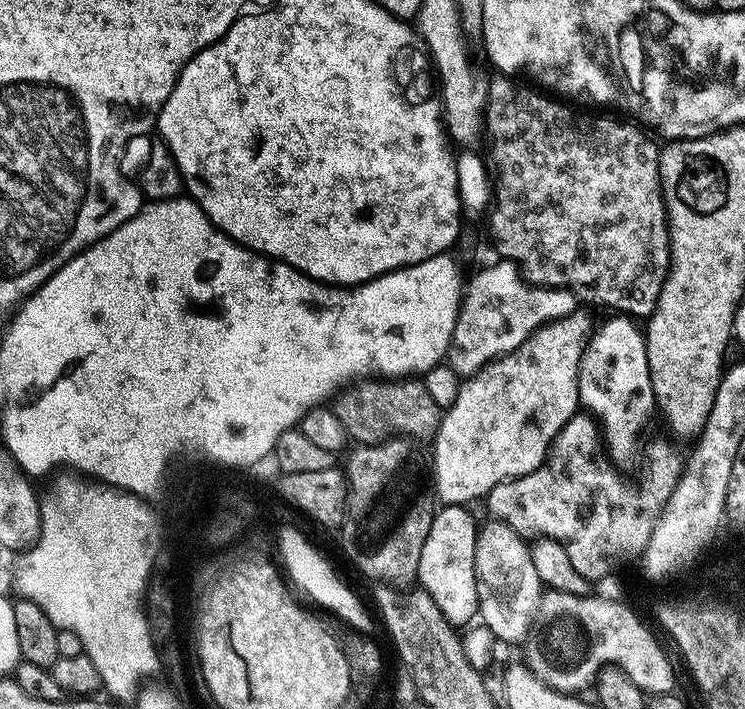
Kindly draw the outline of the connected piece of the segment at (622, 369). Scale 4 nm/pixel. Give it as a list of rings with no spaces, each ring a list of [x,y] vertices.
[[[612,314],[605,324],[597,323],[595,325],[594,331],[588,338],[587,344],[584,346],[584,353],[582,354],[582,362],[580,363],[580,377],[578,378],[578,391],[580,392],[580,404],[583,405],[585,409],[595,419],[598,421],[599,427],[602,429],[602,444],[606,449],[606,456],[613,465],[621,466],[620,464],[628,464],[631,462],[635,456],[638,456],[638,450],[636,454],[636,447],[641,447],[642,441],[640,442],[640,427],[643,426],[647,416],[648,411],[653,411],[654,401],[652,398],[652,383],[650,382],[648,374],[648,359],[646,358],[646,342],[644,341],[644,333],[642,331],[641,325],[635,319],[629,318],[624,314]]]

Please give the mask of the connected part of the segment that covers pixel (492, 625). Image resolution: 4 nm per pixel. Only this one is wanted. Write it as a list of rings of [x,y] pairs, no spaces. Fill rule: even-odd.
[[[483,525],[476,537],[473,562],[479,600],[478,616],[495,639],[520,642],[531,635],[530,626],[539,617],[544,587],[534,567],[529,543],[508,525],[493,525]]]

